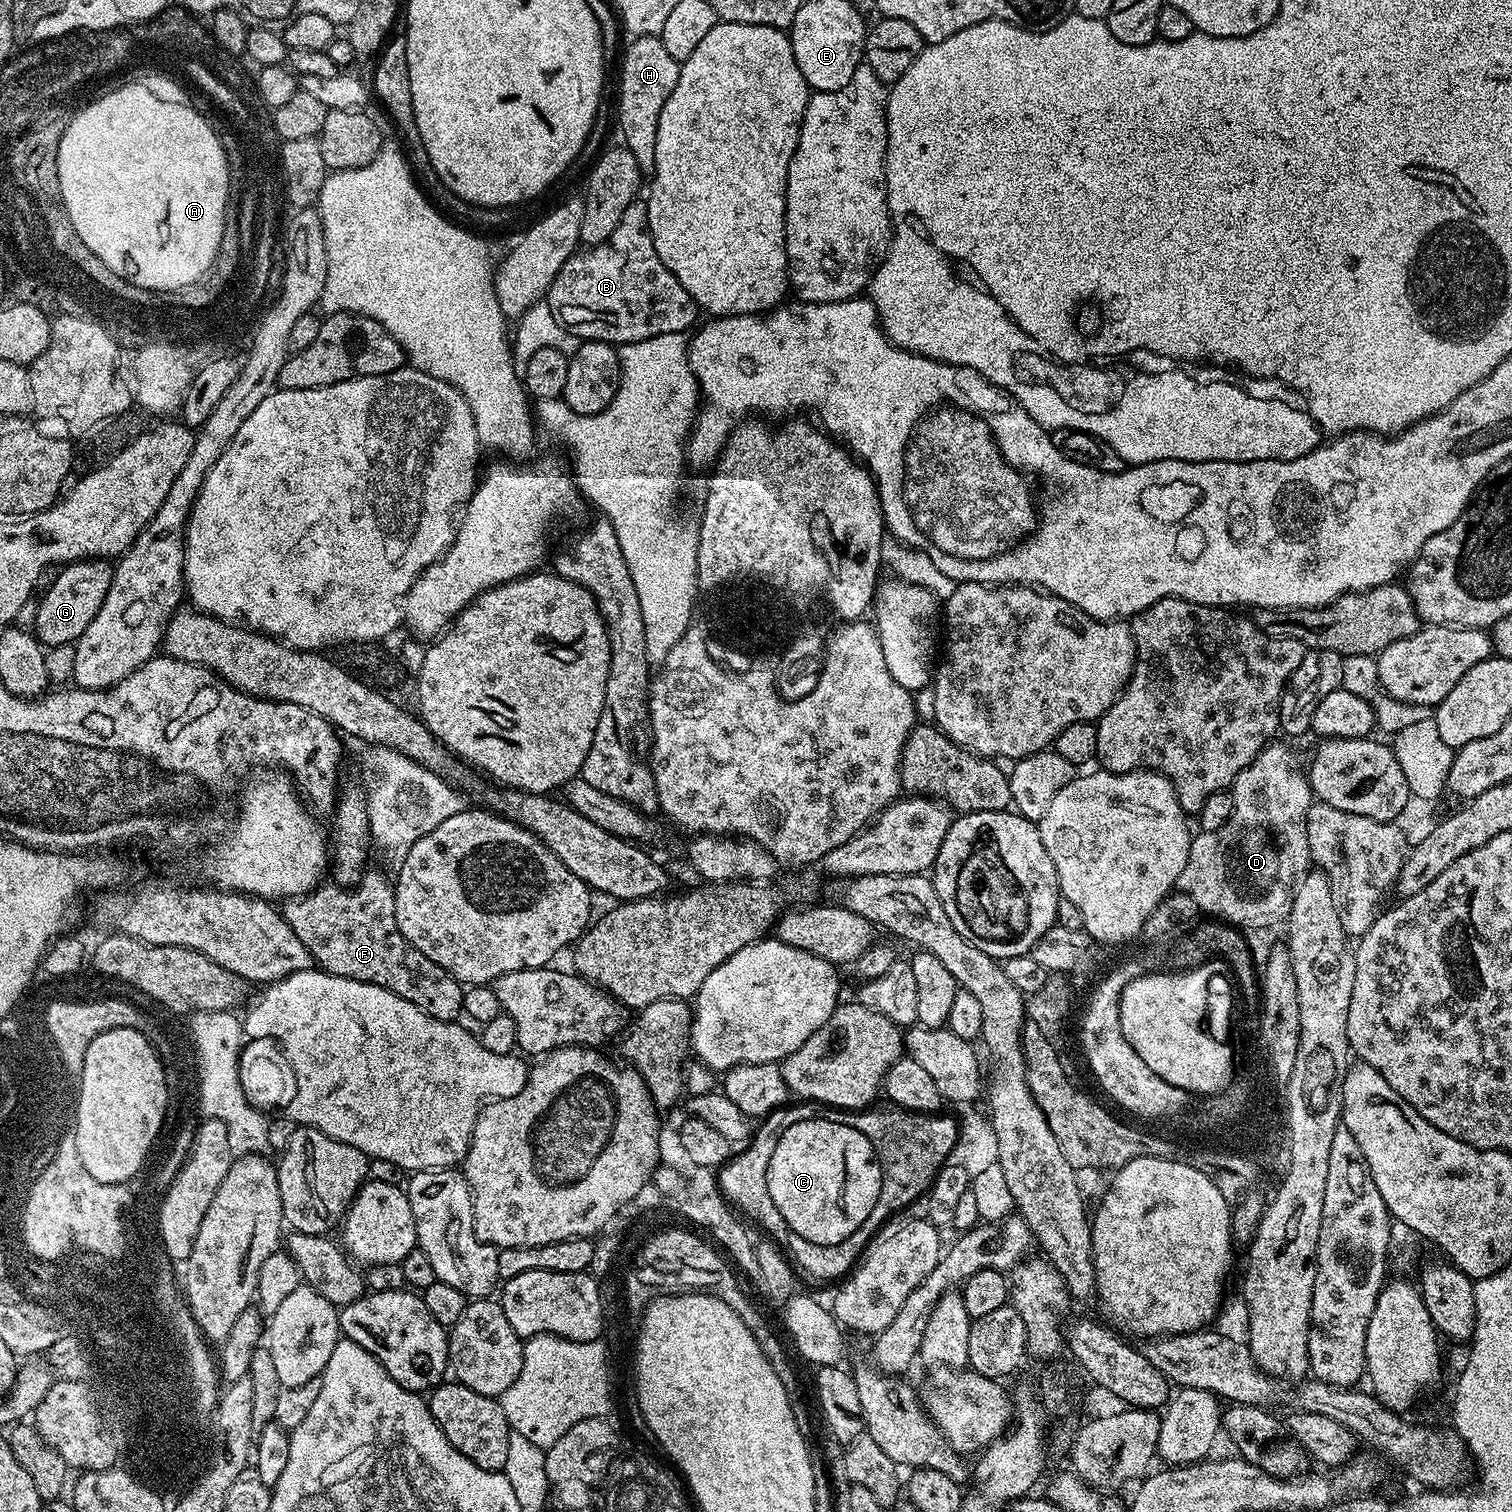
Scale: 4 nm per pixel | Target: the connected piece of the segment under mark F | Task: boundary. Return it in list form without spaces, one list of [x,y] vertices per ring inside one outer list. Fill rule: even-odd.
[[[368,870],[355,888],[340,888],[333,882],[324,882],[302,897],[283,901],[282,915],[290,930],[298,934],[298,942],[302,942],[306,950],[310,950],[313,961],[323,971],[329,972],[332,976],[345,976],[351,980],[390,990],[398,994],[398,998],[406,998],[406,1002],[430,1014],[430,1018],[459,1021],[464,1011],[465,985],[453,978],[446,970],[442,970],[438,962],[430,962],[426,954],[422,954],[414,946],[410,946],[406,938],[402,938],[398,930],[398,922],[394,918],[395,893],[393,881],[389,877],[387,880],[382,873]]]

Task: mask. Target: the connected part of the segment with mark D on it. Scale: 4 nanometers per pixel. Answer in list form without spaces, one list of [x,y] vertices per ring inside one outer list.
[[[1273,742],[1268,744],[1254,758],[1254,762],[1250,762],[1250,766],[1246,766],[1236,775],[1236,781],[1233,782],[1230,789],[1234,798],[1234,814],[1230,814],[1230,822],[1226,822],[1226,826],[1222,826],[1222,830],[1214,830],[1213,832],[1197,831],[1191,837],[1192,845],[1190,846],[1190,854],[1186,858],[1186,870],[1182,870],[1179,891],[1185,892],[1190,898],[1194,898],[1194,902],[1198,902],[1201,913],[1210,915],[1220,922],[1227,922],[1233,926],[1239,926],[1241,929],[1248,928],[1268,928],[1271,924],[1287,921],[1292,903],[1296,897],[1296,887],[1299,886],[1301,880],[1308,875],[1310,871],[1310,857],[1308,854],[1308,835],[1306,834],[1306,818],[1308,817],[1308,807],[1314,803],[1312,795],[1312,787],[1308,785],[1308,777],[1296,769],[1296,764],[1292,761],[1292,752],[1284,744]]]

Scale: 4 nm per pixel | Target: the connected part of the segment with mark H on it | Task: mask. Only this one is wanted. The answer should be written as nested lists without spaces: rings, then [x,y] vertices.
[[[637,36],[627,41],[628,49],[620,60],[620,132],[624,135],[623,147],[638,158],[641,173],[648,174],[655,169],[654,146],[658,146],[658,118],[662,114],[662,106],[666,106],[666,98],[678,86],[678,74],[681,61],[670,58],[666,46],[662,46],[659,36]]]

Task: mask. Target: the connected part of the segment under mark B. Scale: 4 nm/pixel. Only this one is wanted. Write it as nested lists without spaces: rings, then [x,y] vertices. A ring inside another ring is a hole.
[[[637,198],[633,200],[630,206],[626,206],[626,210],[618,222],[618,226],[614,226],[614,234],[610,234],[610,238],[606,242],[585,247],[583,250],[577,251],[562,265],[560,272],[554,278],[554,282],[548,288],[546,297],[546,302],[550,306],[554,318],[567,332],[580,337],[581,341],[602,340],[605,344],[619,346],[621,344],[629,344],[630,342],[642,342],[646,338],[654,338],[658,334],[674,334],[675,332],[687,333],[689,331],[688,327],[695,322],[696,315],[698,315],[696,303],[694,302],[694,298],[688,296],[688,292],[682,286],[682,282],[678,282],[678,278],[674,278],[671,270],[664,265],[662,258],[658,258],[658,250],[654,250],[654,238],[650,234],[648,205],[643,199]]]

